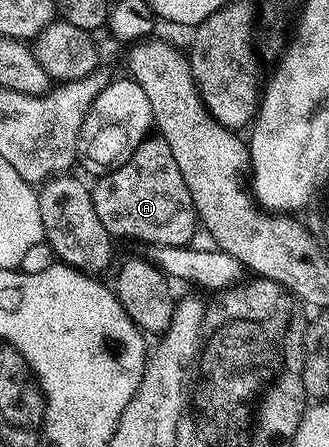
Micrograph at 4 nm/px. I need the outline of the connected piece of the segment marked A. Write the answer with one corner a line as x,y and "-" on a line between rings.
161,135
147,136
136,151
118,169
103,173
93,182
94,206
100,223
109,231
111,238
135,237
147,241
150,247
173,245
186,247
194,237
194,228
199,228
198,211
192,203
188,183
176,167
172,147

